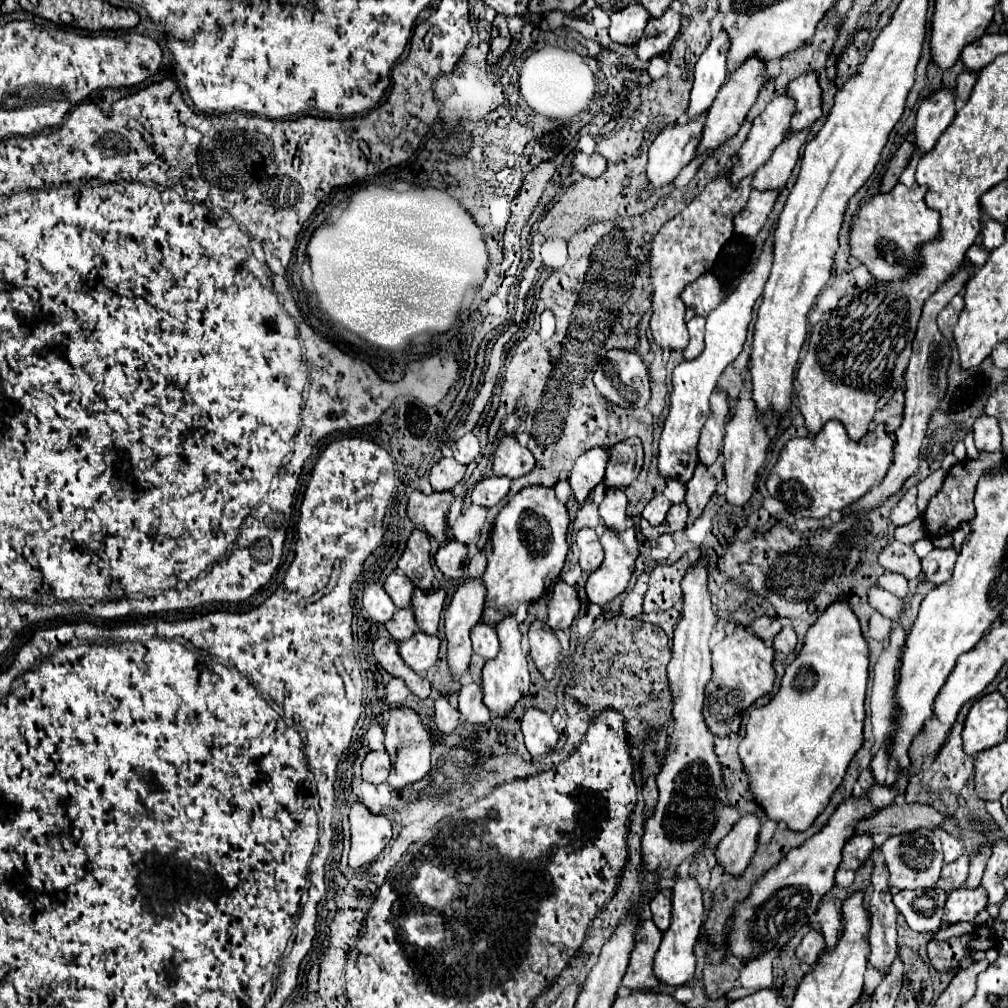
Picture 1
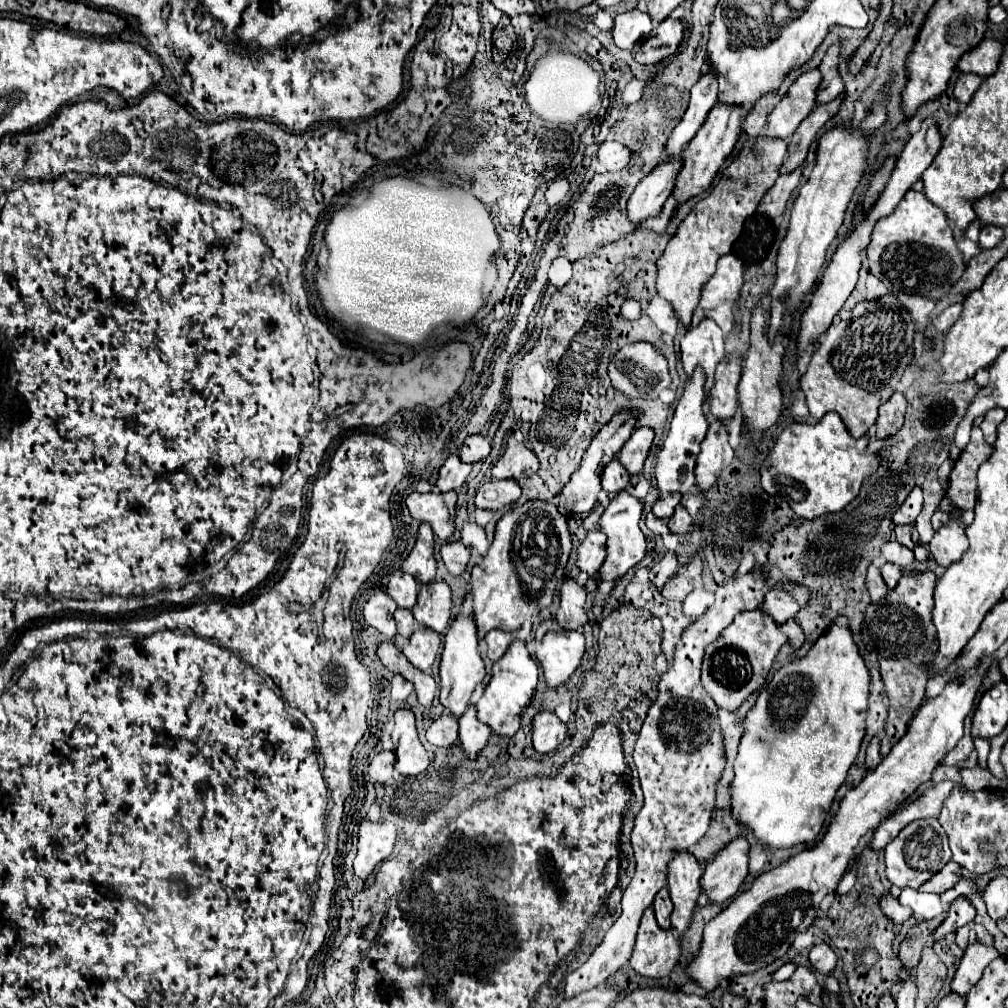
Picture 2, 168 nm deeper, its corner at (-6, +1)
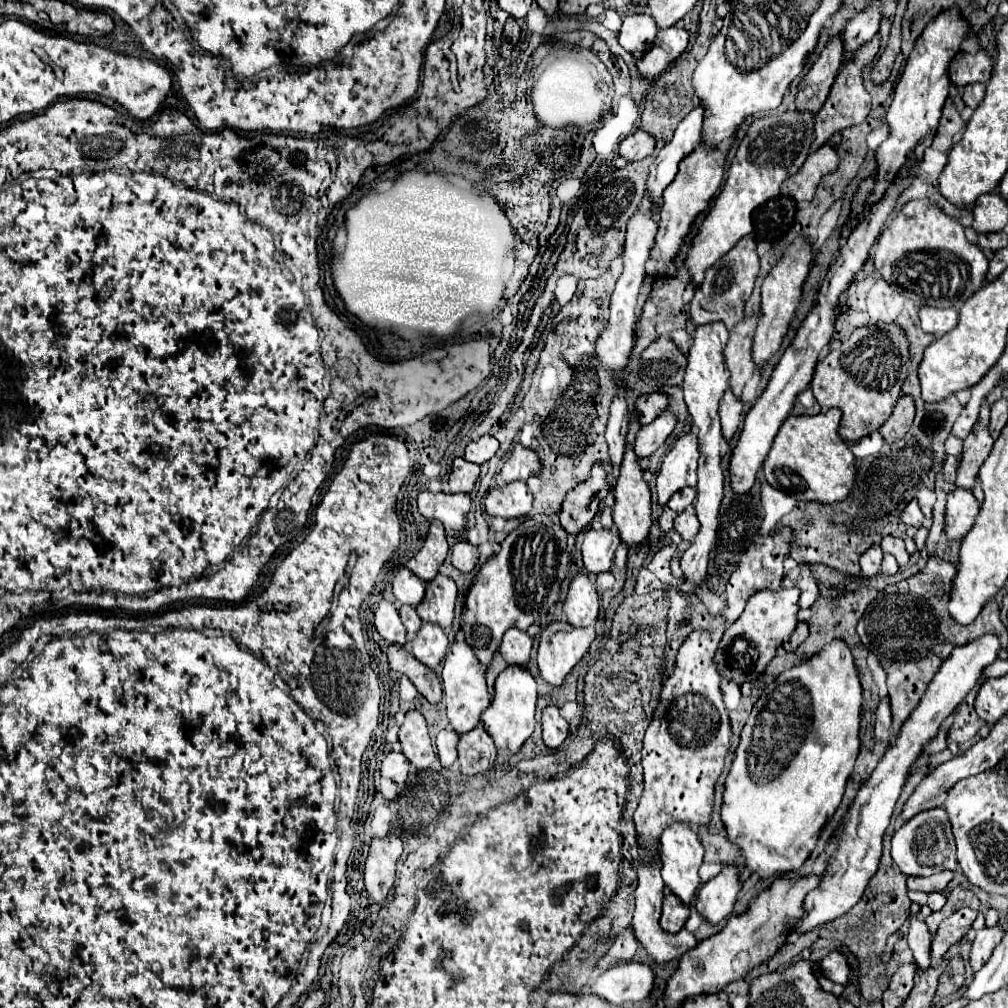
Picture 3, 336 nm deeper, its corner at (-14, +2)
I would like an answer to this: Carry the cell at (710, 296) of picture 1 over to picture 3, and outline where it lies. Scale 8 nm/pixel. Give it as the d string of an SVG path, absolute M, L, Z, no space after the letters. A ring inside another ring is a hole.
M745 236L731 248L719 262L715 262L707 272L703 282L699 284L695 298L691 300L691 318L695 324L709 322L725 322L727 328L733 328L739 320L743 320L743 306L753 292L755 278L759 274L759 254L757 242L753 236Z

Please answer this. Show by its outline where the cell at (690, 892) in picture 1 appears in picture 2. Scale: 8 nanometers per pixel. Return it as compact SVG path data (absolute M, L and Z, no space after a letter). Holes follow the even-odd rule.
M689 851L679 853L669 865L667 889L671 893L671 901L675 907L671 913L671 925L675 931L679 931L679 935L685 935L685 931L693 923L697 899L703 891L701 877L703 877L703 869Z

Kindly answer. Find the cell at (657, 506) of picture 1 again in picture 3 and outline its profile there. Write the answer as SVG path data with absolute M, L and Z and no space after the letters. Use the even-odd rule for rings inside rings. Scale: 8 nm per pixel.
M687 486L687 488L679 490L679 492L675 492L675 494L671 496L671 500L667 502L667 506L669 506L671 510L675 510L675 512L683 512L687 506L691 506L691 504L693 504L695 494L697 494L697 490Z

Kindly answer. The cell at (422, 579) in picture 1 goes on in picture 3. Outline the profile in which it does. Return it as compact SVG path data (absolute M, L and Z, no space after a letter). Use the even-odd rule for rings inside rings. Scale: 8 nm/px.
M431 522L431 528L429 528L423 548L407 562L407 568L411 568L421 580L429 582L437 576L439 566L443 564L443 560L447 556L447 550L449 550L449 544L445 538L443 524Z

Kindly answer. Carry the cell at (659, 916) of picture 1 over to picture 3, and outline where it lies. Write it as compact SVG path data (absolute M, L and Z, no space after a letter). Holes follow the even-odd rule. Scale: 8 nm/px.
M669 894L665 896L663 900L663 914L661 914L661 928L669 934L677 934L687 918L689 918L691 910L689 910L689 904L683 904L675 894Z

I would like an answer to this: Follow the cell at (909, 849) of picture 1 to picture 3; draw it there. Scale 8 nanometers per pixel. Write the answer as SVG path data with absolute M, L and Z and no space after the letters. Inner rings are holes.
M943 806L923 810L909 818L899 830L895 830L891 840L891 856L905 876L931 876L943 870L955 870L955 838L951 832L951 822Z

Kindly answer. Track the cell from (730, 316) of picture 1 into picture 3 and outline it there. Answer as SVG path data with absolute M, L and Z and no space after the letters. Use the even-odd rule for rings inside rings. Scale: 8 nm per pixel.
M689 432L679 438L675 448L665 456L661 464L655 486L659 506L665 506L677 490L697 484L697 458L699 446L695 442L695 432Z

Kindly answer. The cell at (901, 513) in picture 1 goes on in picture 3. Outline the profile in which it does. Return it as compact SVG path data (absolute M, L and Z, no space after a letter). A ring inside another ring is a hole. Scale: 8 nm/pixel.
M913 498L913 500L905 506L905 510L901 512L901 520L903 520L907 526L919 528L919 526L923 524L923 518L925 518L925 516L923 516L919 504L917 504L917 498Z

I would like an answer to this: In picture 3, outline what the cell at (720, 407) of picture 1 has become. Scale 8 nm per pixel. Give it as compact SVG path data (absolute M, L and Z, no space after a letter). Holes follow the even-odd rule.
M755 312L751 318L741 320L731 328L729 342L725 346L725 362L731 370L729 386L735 396L741 396L743 386L753 376L755 362L753 362L753 332L759 320L759 312Z

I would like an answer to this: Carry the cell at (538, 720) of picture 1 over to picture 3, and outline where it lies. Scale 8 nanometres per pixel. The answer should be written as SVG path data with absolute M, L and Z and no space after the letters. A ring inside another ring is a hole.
M545 706L541 722L543 722L543 742L545 742L545 746L547 748L559 748L569 734L569 724L559 714L559 708L557 706Z

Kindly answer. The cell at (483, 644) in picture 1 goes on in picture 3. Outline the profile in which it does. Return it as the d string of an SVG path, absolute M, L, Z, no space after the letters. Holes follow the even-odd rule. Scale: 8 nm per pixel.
M511 628L511 630L507 630L505 636L503 636L499 654L503 656L503 660L505 660L509 666L513 666L513 664L525 666L525 664L529 662L531 646L533 646L533 640L529 638L527 632L523 632L523 630L519 630L519 628Z

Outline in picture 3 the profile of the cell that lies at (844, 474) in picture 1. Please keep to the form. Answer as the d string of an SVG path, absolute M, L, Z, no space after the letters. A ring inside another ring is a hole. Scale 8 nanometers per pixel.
M829 408L815 416L789 416L779 428L769 450L769 456L763 464L767 482L773 488L791 494L803 502L819 500L823 504L831 504L835 500L847 498L855 482L855 458L851 446L837 434L839 420L839 408ZM797 474L805 480L805 484L797 484Z

